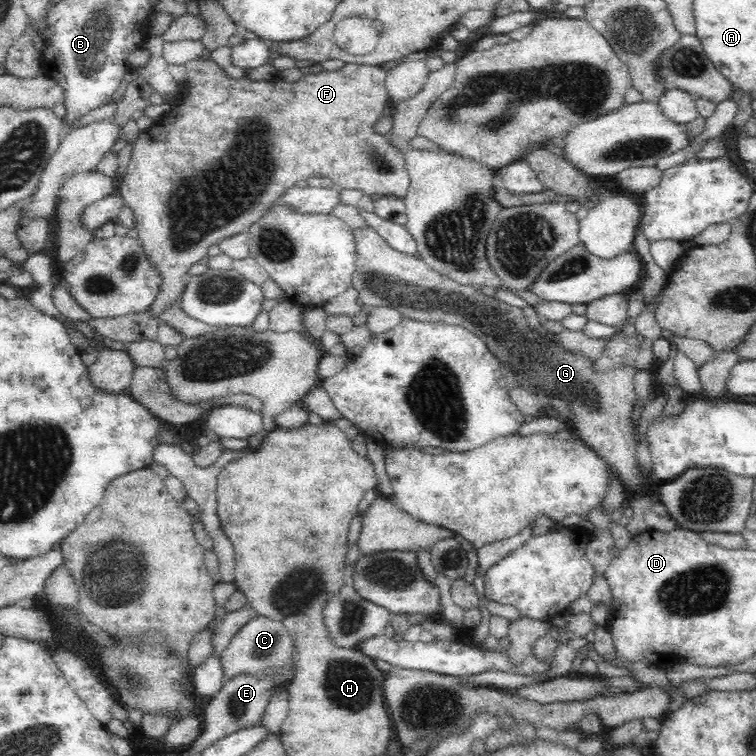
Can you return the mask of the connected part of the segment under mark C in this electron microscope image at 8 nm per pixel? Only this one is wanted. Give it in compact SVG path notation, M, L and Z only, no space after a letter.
M261 614L255 616L247 622L230 638L230 642L223 650L221 657L224 663L224 670L226 678L230 674L236 672L258 672L264 670L268 666L286 662L290 658L292 652L292 645L290 645L290 633L288 629L277 620L269 616L262 616Z

